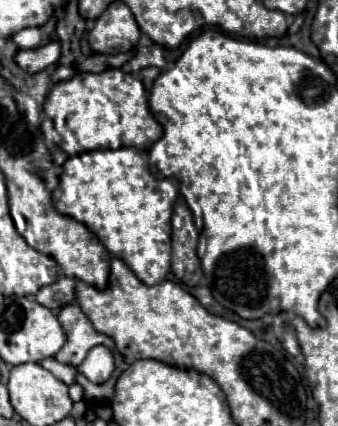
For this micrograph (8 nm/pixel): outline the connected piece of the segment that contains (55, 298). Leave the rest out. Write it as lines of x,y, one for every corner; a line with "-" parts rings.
63,276
57,282
43,286
37,292
37,302
49,310
61,310
63,306
75,302
75,282

